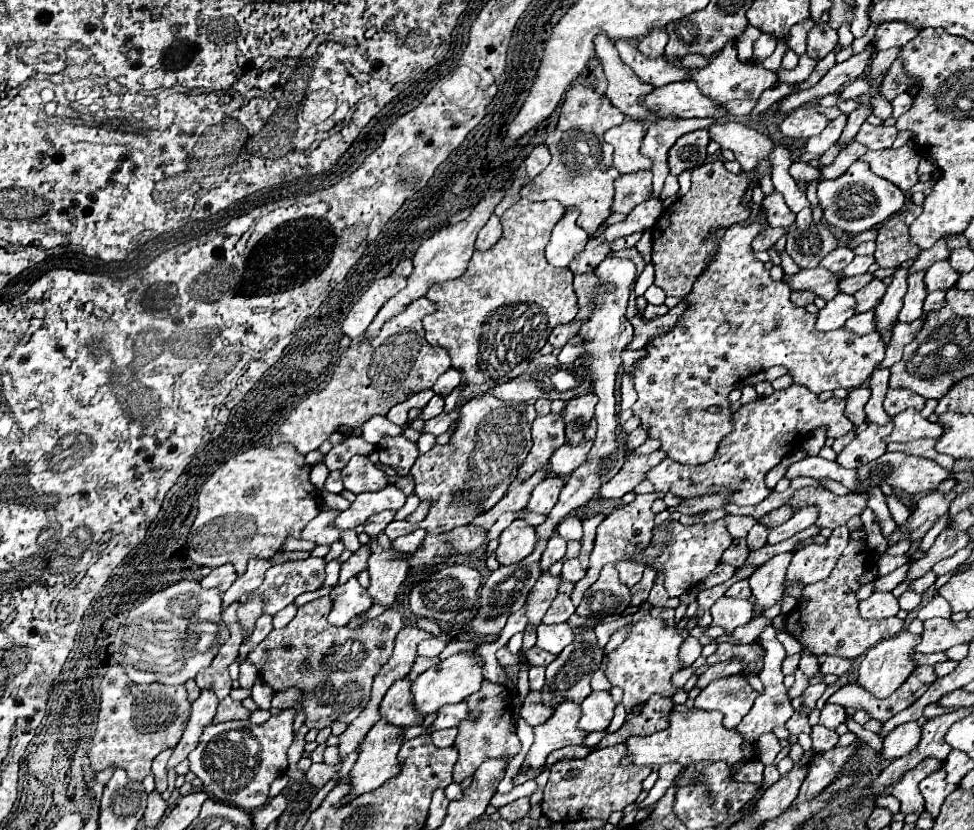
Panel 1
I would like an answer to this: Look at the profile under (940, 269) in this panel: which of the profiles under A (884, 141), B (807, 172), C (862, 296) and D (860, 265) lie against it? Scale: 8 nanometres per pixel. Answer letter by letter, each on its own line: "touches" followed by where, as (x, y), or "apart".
A: apart
B: apart
C: apart
D: apart

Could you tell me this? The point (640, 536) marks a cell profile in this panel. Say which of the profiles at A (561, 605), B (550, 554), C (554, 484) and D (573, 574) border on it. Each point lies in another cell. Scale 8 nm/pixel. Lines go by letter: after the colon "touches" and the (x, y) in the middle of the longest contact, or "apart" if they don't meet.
A: touches (572, 600)
B: apart
C: apart
D: touches (581, 577)

